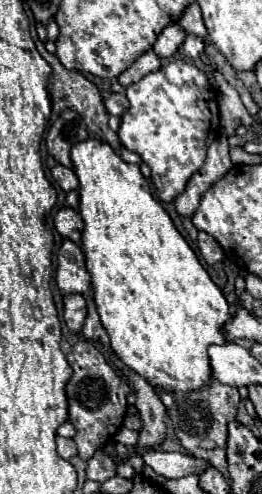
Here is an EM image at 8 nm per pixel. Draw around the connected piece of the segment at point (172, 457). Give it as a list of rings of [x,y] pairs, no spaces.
[[[149,450],[143,454],[143,462],[151,466],[159,476],[165,478],[183,478],[193,472],[203,472],[209,468],[205,460],[197,460],[195,456],[181,454],[181,452],[163,452],[163,450]]]

